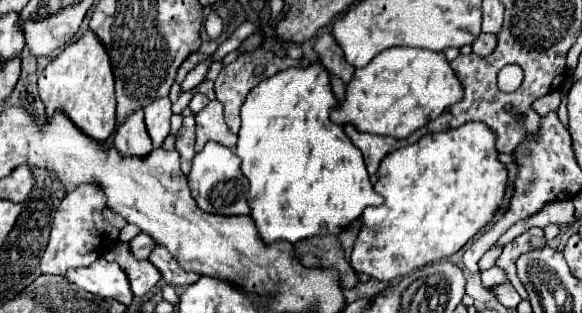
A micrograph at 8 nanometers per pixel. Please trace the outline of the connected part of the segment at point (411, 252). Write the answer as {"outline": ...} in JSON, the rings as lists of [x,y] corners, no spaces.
{"outline":[[[464,124],[462,128],[458,130],[446,130],[446,132],[438,132],[438,134],[426,134],[422,136],[416,144],[412,146],[406,146],[402,150],[394,150],[390,152],[384,160],[382,160],[382,166],[378,170],[378,182],[374,184],[374,190],[384,196],[384,204],[380,208],[366,208],[366,212],[362,214],[362,228],[360,228],[360,234],[356,238],[356,244],[354,244],[354,250],[352,250],[352,256],[350,256],[350,264],[352,268],[358,272],[358,274],[368,274],[370,278],[376,278],[376,280],[392,280],[394,276],[404,276],[408,274],[410,270],[416,270],[424,264],[430,264],[430,262],[436,262],[440,258],[448,258],[452,256],[454,252],[458,252],[470,238],[474,238],[474,234],[478,230],[482,230],[496,214],[496,208],[498,204],[502,202],[502,196],[504,196],[504,186],[506,186],[506,168],[498,162],[498,152],[494,148],[496,140],[494,140],[494,134],[490,132],[490,128],[486,128],[484,124]]]}

